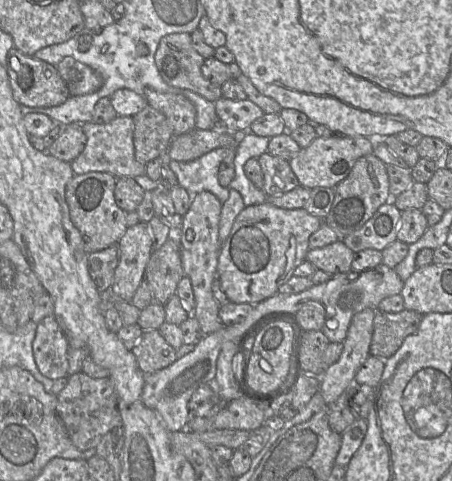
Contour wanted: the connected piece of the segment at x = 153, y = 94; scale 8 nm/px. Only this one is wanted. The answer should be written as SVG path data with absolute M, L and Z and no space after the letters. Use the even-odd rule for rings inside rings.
M145 88L144 98L149 106L165 115L172 126L174 137L196 129L196 108L184 95Z

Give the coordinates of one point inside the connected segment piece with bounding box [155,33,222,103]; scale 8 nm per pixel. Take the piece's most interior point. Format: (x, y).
(179, 64)

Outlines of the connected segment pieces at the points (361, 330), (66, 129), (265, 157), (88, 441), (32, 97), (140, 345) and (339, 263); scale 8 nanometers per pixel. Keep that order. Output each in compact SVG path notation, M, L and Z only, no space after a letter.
M366 308L351 318L340 357L319 377L318 393L322 395L326 405L336 401L353 385L357 371L370 356L376 312L376 309Z
M72 123L64 126L61 134L47 149L51 156L71 163L75 160L86 145L86 136L82 129L82 124Z
M266 152L258 157L258 162L264 177L262 190L267 197L289 192L299 186L299 181L291 169L289 160Z
M83 372L68 376L66 386L57 395L57 413L72 443L83 452L95 449L104 435L122 427L118 396L109 377L91 378Z
M13 47L6 69L14 100L27 107L47 108L63 104L70 93L56 67L24 55Z
M145 330L131 351L145 375L162 370L177 360L177 351L166 342L159 330Z
M338 240L330 246L319 250L309 250L306 261L314 268L316 273L328 277L337 277L351 271L354 253Z

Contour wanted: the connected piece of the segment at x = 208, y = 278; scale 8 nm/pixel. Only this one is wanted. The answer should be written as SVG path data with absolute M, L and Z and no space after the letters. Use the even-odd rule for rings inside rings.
M207 191L192 197L188 212L182 217L180 256L184 270L192 285L195 308L192 311L199 322L203 335L220 330L223 324L219 318L220 304L214 298L212 284L217 278L217 267L222 243L219 238L219 221L223 204Z

